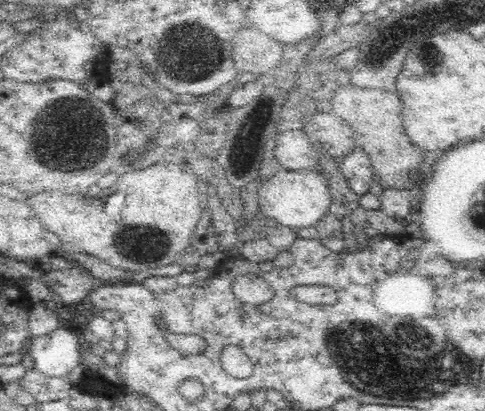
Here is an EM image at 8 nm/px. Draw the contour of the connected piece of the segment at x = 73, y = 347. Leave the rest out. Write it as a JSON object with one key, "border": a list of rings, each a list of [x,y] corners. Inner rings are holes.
{"border":[[[61,327],[39,335],[37,339],[33,338],[30,354],[33,357],[34,369],[48,377],[66,378],[73,368],[81,363],[79,362],[81,361],[79,345],[81,345],[81,339]]]}

